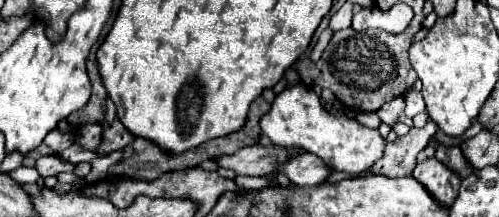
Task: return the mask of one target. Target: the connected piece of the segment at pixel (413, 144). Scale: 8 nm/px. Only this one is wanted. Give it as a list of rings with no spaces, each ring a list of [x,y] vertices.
[[[427,122],[425,128],[411,128],[409,134],[387,142],[382,158],[372,166],[376,174],[392,178],[411,176],[417,166],[419,152],[427,146],[429,138],[437,132],[433,122]]]

